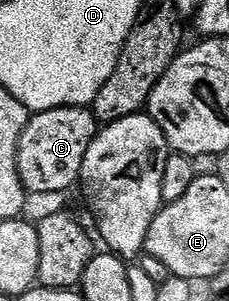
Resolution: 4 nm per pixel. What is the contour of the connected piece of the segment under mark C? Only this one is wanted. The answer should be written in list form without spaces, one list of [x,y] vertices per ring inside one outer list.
[[[57,107],[31,114],[26,128],[18,138],[18,172],[27,192],[34,195],[54,195],[77,184],[82,177],[88,145],[98,136],[100,124],[93,110],[85,107]]]

